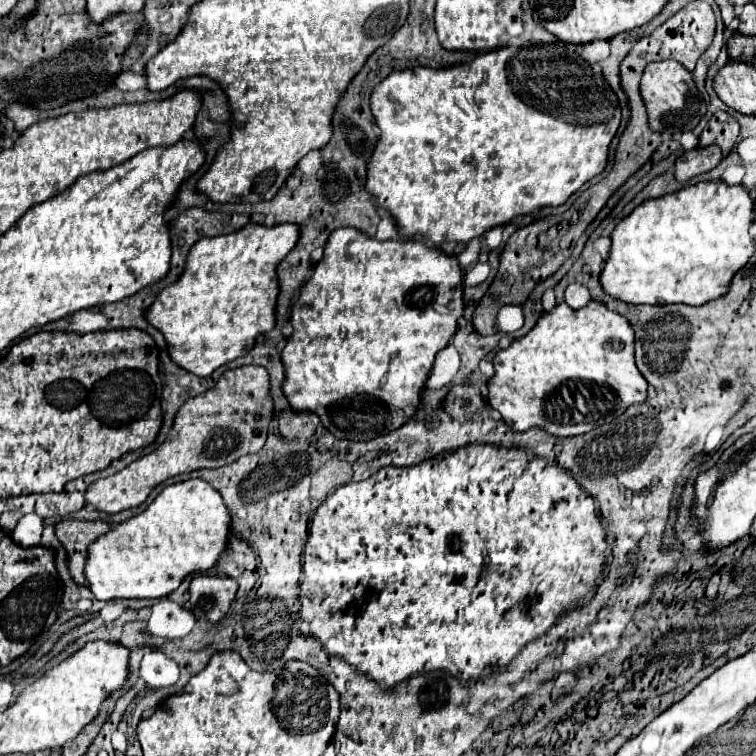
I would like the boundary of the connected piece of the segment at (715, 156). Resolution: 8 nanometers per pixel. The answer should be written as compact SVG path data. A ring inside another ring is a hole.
M718 145L696 147L692 151L684 151L674 163L674 177L676 177L676 181L684 183L684 181L692 179L694 175L714 169L720 161L722 161L722 151Z

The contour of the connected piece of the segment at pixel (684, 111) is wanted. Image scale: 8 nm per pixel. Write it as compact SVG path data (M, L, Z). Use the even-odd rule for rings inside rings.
M666 59L646 65L640 87L642 87L642 101L648 113L648 125L652 131L670 133L670 135L692 131L700 123L702 115L706 113L706 103L700 91L696 89L692 73L678 61Z

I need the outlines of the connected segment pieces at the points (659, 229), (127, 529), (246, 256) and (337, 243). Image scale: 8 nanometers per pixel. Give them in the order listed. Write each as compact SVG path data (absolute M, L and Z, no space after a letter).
M702 181L688 185L680 191L648 199L640 203L630 215L626 215L612 231L610 255L600 273L604 291L624 303L686 303L704 305L728 291L728 283L738 269L746 265L754 253L754 241L750 237L752 207L748 191L742 185L726 185L724 181Z
M188 479L174 485L166 485L146 511L114 525L108 533L100 535L88 547L88 559L84 565L84 577L88 589L100 601L112 599L158 599L172 593L186 575L192 571L208 571L216 565L220 553L228 545L230 515L222 497L202 479Z
M248 223L236 233L200 239L186 255L186 267L176 283L164 287L146 309L146 321L164 333L170 359L198 377L246 355L256 337L276 323L276 267L298 241L298 225L264 227Z
M336 229L330 233L330 241L324 245L324 257L314 265L312 277L300 287L298 301L292 303L290 323L292 323L292 335L286 339L286 345L280 353L282 365L284 365L284 383L282 393L288 399L288 405L294 413L316 413L322 421L322 425L338 439L348 441L370 441L380 435L386 435L394 429L398 429L408 415L416 411L420 389L424 387L428 373L434 363L434 355L444 349L450 341L450 337L458 329L458 317L462 315L464 303L462 303L462 271L456 261L456 257L448 257L438 247L426 247L418 241L378 241L370 239L364 233L356 229Z

